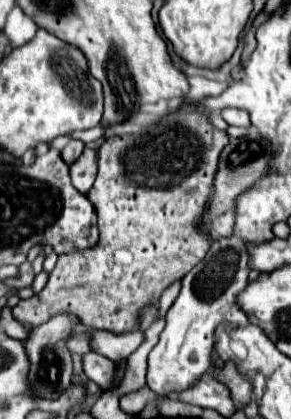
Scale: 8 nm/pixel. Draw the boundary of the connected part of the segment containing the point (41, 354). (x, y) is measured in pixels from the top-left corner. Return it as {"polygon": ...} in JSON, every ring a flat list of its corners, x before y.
{"polygon":[[68,313,52,315,46,323,32,329,28,341,24,341,26,353,30,355,30,383,34,387,36,397,44,399,56,399,60,395,60,389,70,387,72,383,72,359,70,351,66,347,66,341,72,337,74,325,80,323,78,317,72,317]]}

